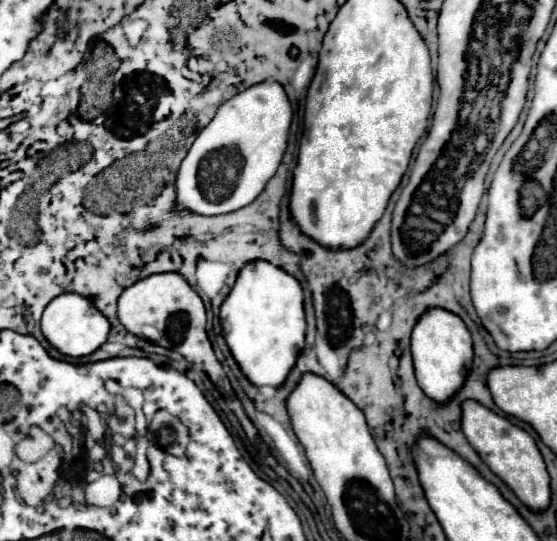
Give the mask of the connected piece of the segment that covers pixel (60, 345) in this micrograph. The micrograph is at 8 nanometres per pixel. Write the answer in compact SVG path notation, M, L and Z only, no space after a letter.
M58 295L46 305L42 315L42 333L44 337L62 353L70 357L84 357L94 353L100 345L106 343L110 333L108 319L90 303L90 299L82 299L82 295Z

